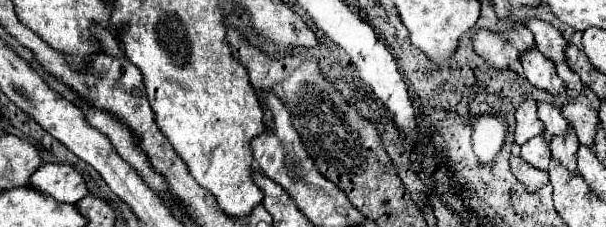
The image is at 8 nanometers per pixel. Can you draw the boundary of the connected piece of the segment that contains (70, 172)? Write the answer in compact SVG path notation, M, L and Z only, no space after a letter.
M44 163L38 167L34 177L30 177L30 187L62 203L76 203L88 193L82 175L74 167L62 163Z

